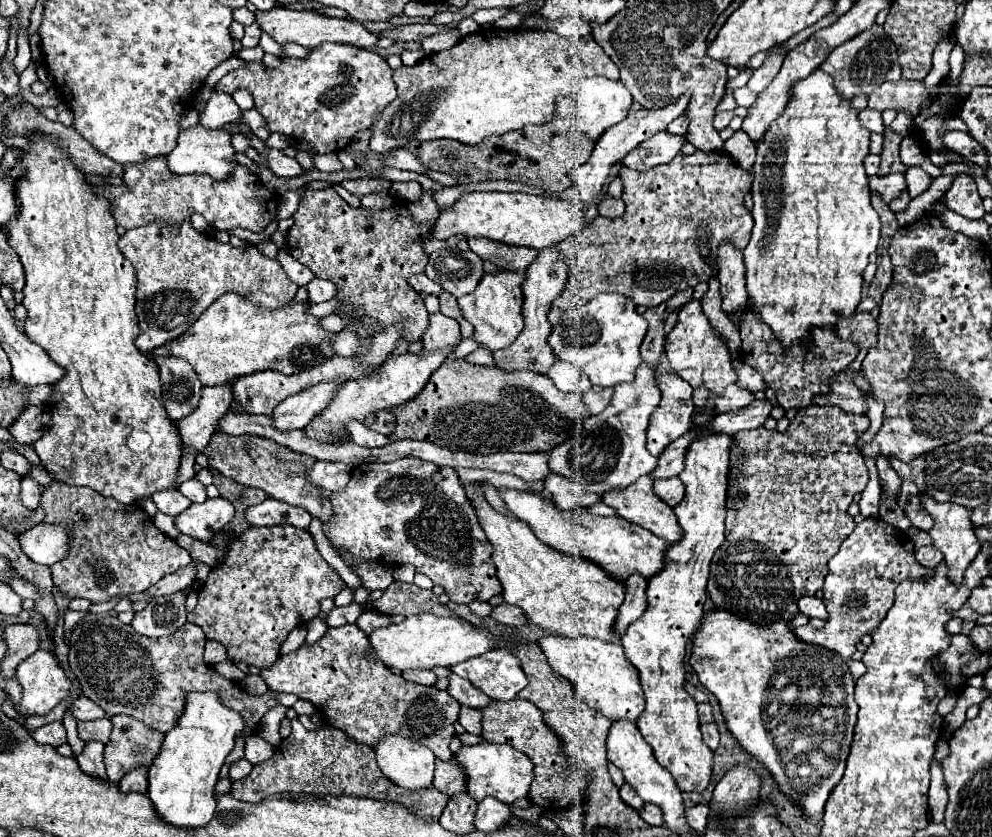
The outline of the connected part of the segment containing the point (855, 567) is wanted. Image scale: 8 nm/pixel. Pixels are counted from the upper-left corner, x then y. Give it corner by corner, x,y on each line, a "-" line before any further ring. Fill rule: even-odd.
865,518
859,522
843,540
839,552
829,560
827,568
829,572
825,576
823,602
829,618
825,626
819,630
807,624
793,628
793,634
801,642
841,654
843,660
851,660
853,652
857,650
857,642
865,634
873,634
873,630
881,624
887,610
895,602
895,588
903,580
929,580
935,574
933,568
917,562
913,540
881,518

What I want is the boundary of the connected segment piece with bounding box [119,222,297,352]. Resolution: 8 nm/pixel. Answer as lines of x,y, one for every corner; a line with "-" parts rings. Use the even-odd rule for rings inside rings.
183,222
177,236
161,226
139,226
127,230
119,238
121,254
133,264
137,274
135,312
141,326
137,348
151,352
167,342
183,336
195,320
225,292
237,292
265,308
279,308
297,294
297,284
289,280
277,260
267,258
257,246
243,244
239,248
221,244
203,236

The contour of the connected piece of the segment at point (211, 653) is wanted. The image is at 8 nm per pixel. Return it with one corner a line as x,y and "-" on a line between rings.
207,640
207,644
205,644
205,662
209,666
213,666
213,664
223,662
223,660
227,660
225,648
219,642
215,642
215,640

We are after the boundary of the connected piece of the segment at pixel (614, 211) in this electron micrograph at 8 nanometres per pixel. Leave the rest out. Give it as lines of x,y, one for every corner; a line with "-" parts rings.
603,196
603,200
599,202
597,208
599,208
599,214
605,218
619,218
623,214
623,200

